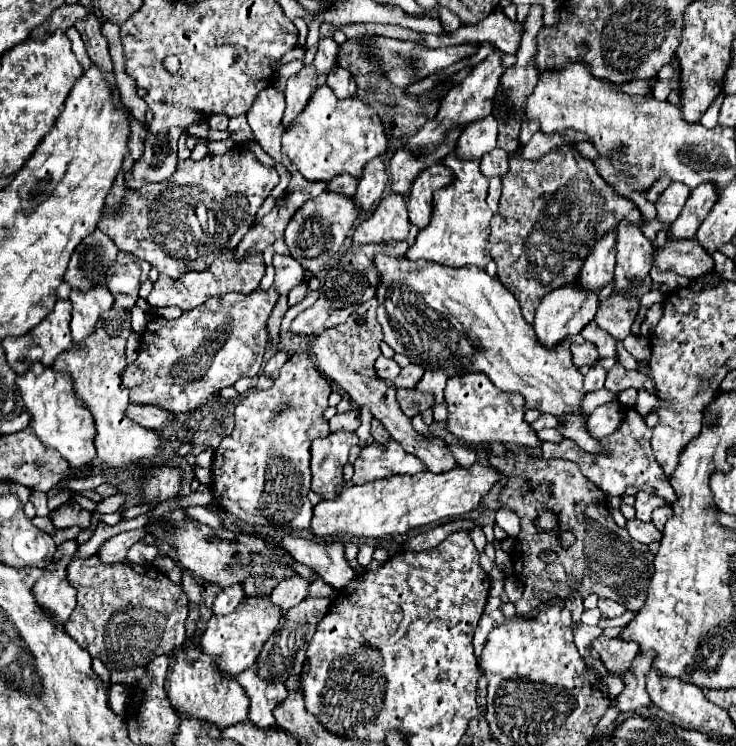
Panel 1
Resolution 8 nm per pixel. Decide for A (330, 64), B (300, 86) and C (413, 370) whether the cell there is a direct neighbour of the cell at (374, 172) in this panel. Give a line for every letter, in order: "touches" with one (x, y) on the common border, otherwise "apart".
A: apart
B: apart
C: apart

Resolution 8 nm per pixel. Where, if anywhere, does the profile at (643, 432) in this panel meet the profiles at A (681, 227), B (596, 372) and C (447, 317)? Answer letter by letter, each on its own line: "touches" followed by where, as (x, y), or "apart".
A: apart
B: apart
C: touches (587, 451)

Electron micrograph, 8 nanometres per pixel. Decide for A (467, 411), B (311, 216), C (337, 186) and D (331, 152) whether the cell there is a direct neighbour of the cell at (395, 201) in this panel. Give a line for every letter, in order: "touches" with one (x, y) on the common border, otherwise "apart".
A: apart
B: touches (355, 225)
C: apart
D: apart

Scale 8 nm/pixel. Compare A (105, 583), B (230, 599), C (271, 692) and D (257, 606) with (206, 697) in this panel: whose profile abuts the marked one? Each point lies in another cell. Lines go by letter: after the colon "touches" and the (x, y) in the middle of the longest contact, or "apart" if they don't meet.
A: touches (175, 648)
B: apart
C: touches (246, 695)
D: touches (215, 663)

